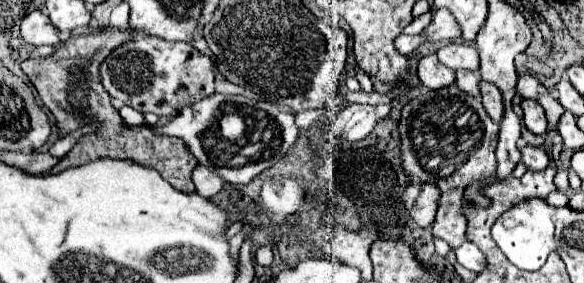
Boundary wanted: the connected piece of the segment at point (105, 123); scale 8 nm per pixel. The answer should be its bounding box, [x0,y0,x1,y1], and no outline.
[22,32,198,194]

